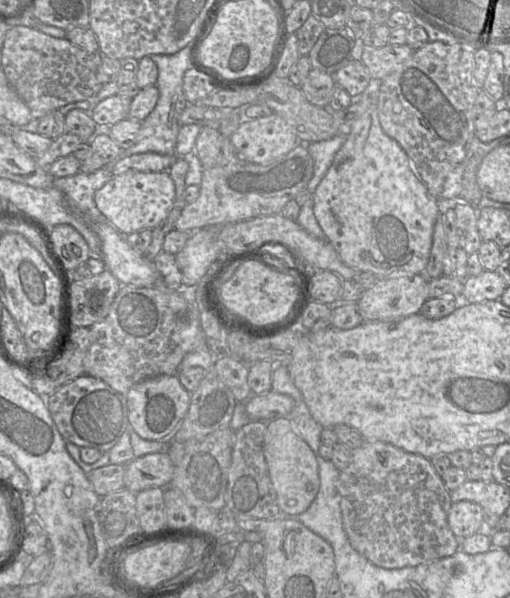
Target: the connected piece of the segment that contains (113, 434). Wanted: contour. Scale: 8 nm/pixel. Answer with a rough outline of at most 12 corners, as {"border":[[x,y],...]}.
{"border":[[82,375],[46,397],[61,436],[108,452],[126,395]]}

